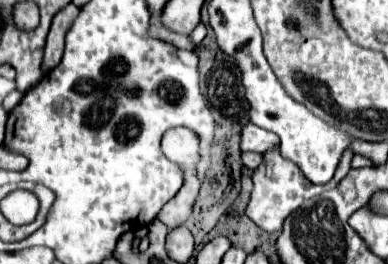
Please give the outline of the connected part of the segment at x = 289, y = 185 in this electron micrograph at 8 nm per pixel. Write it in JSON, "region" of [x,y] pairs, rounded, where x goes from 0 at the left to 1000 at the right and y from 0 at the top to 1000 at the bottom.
{"region":[[[716,561],[706,568],[691,568],[680,576],[680,606],[675,621],[660,636],[660,652],[649,659],[649,689],[655,689],[655,712],[649,712],[649,742],[644,742],[644,765],[634,780],[634,818],[665,856],[675,864],[680,879],[701,886],[701,879],[722,879],[727,871],[727,841],[737,833],[737,818],[747,818],[747,803],[758,803],[784,758],[814,742],[814,735],[830,735],[835,720],[856,720],[861,705],[871,705],[871,689],[897,659],[902,644],[902,606],[907,606],[907,576],[887,576],[881,583],[881,606],[861,652],[861,674],[830,705],[820,697],[804,697],[778,652],[773,636],[753,614],[753,606],[737,606]]]}

